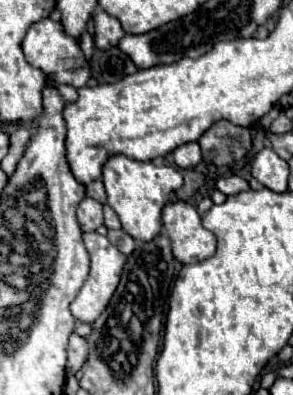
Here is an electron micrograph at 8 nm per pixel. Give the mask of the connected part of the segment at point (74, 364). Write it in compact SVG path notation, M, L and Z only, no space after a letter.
M73 333L69 337L69 359L67 359L67 373L69 375L75 375L81 369L81 365L87 359L87 351L89 351L87 339Z

